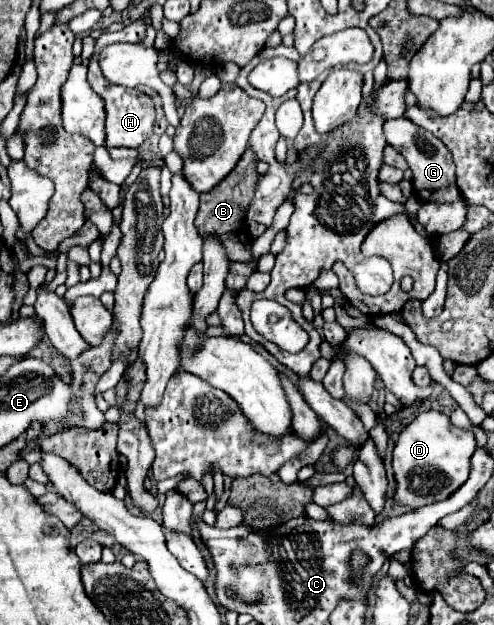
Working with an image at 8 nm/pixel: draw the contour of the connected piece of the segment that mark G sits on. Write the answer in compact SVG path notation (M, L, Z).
M404 116L386 120L382 128L388 144L394 146L406 158L412 170L412 188L416 198L420 198L420 202L428 204L430 200L434 204L452 204L454 200L462 200L462 192L458 192L458 186L456 186L452 152L446 148L446 144L442 144L442 140L438 140L434 134L426 132L424 128L414 126L414 122L406 120Z

